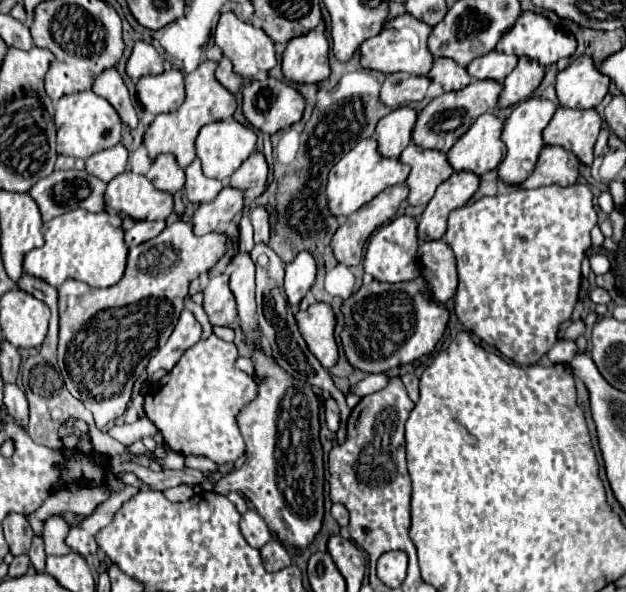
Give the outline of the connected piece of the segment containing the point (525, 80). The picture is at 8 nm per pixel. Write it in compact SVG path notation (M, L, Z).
M520 57L514 71L502 83L498 107L504 109L528 99L534 93L534 89L540 85L542 77L544 77L544 67L540 63Z

